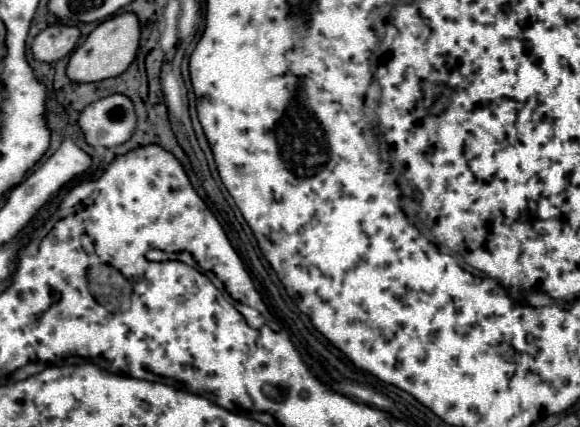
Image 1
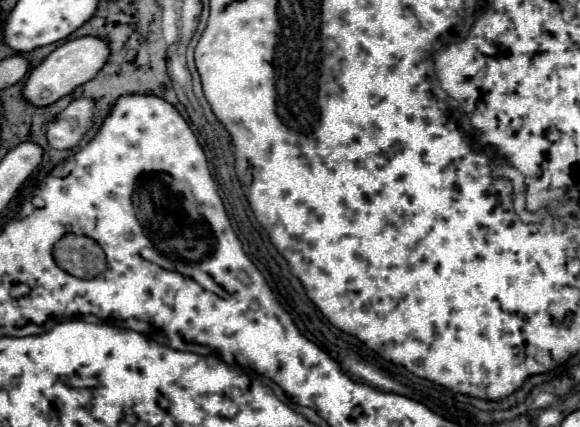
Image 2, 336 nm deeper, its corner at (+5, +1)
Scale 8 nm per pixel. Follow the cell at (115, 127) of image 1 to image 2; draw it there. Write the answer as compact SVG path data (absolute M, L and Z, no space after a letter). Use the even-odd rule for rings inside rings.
M78 98L68 104L50 124L46 130L48 146L54 150L68 150L74 148L82 136L88 132L94 114L94 100Z

